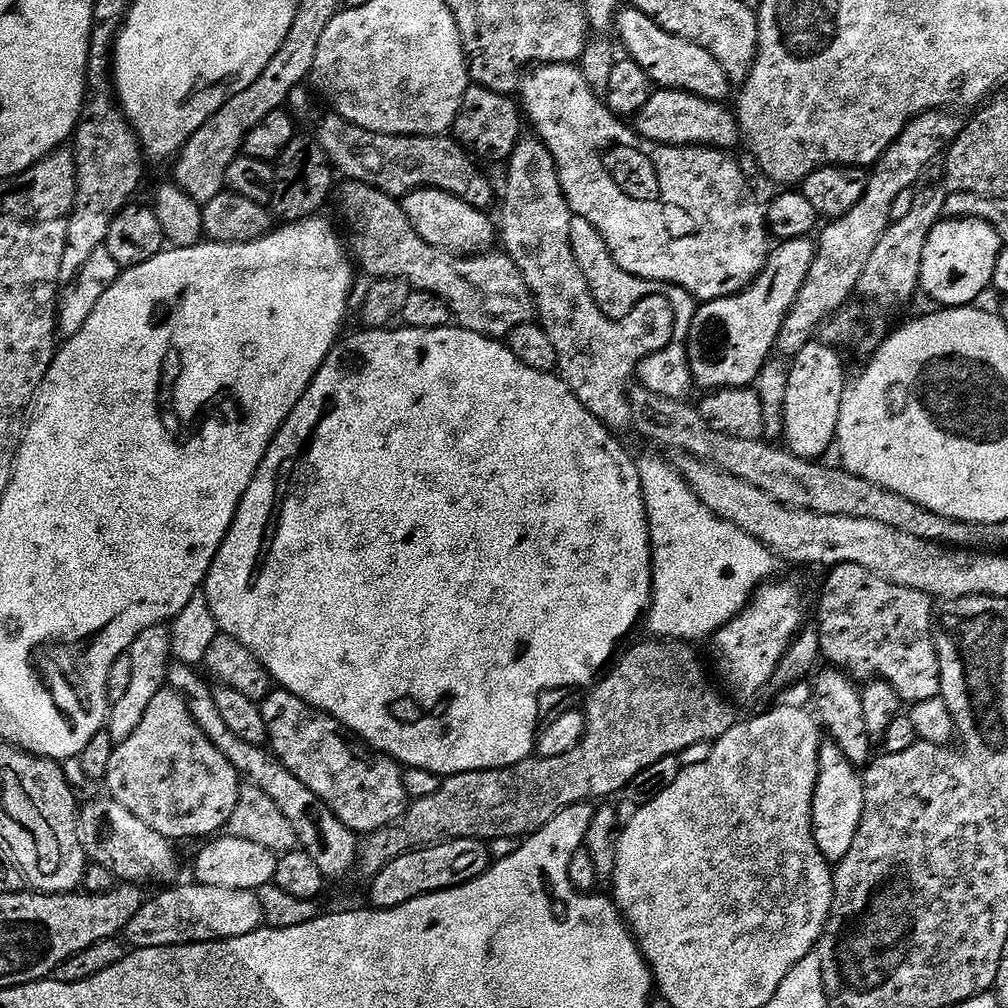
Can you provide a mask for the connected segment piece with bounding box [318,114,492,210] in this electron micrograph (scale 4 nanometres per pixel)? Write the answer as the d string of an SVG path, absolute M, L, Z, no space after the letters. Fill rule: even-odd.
M335 114L320 124L319 151L328 158L329 165L341 172L349 181L367 183L386 195L403 198L419 188L437 188L457 196L462 202L481 210L491 209L492 184L484 177L481 165L455 139L442 136L387 136L381 132L368 132L362 126L354 126L346 118Z

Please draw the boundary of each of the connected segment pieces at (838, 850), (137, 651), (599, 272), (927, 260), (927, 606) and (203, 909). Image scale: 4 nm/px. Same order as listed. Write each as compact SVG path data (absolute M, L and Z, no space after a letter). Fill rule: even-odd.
M821 747L820 775L816 777L812 799L812 833L825 860L838 862L850 854L850 846L854 846L854 834L858 834L863 813L864 781L861 773L837 747Z
M157 626L142 630L142 634L138 634L138 638L126 653L128 672L132 677L125 688L123 685L122 691L111 705L106 721L106 732L113 736L113 741L119 742L130 738L130 734L138 730L138 722L142 722L142 714L146 714L146 706L150 706L154 694L165 691L168 669L173 659L172 644L174 645L173 633L169 629L167 632L166 629L167 627Z
M573 216L570 222L570 246L578 262L578 270L582 270L584 280L592 291L594 302L600 307L602 314L606 314L612 320L631 316L638 302L649 299L653 295L654 288L649 281L638 278L616 265L606 242L600 237L598 230L594 230L590 222L586 222L586 218Z
M941 219L939 224L930 230L930 238L926 238L926 250L922 250L922 270L920 271L920 288L930 299L933 305L945 308L966 308L977 303L976 300L984 291L990 288L995 274L995 263L998 262L1002 251L1000 235L991 224L982 220L971 219Z
M837 564L825 576L818 625L823 659L857 681L879 678L909 705L937 699L940 680L933 640L933 597L900 588L853 564Z
M195 882L174 887L152 900L147 899L125 928L125 939L128 938L127 943L133 949L229 940L255 932L263 923L261 907L253 892L219 889Z

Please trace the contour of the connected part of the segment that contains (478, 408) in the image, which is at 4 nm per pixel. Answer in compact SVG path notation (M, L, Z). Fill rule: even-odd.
M389 326L359 331L353 336L345 335L337 343L326 362L322 362L306 394L302 394L298 406L294 406L294 410L272 439L264 461L258 466L246 494L240 500L226 538L220 543L218 554L208 571L208 579L202 585L203 595L208 598L215 627L223 635L242 642L246 650L253 652L260 659L260 665L283 691L302 698L312 708L334 717L369 748L391 756L397 764L409 764L412 768L433 772L436 778L457 776L463 772L481 772L487 768L513 768L515 764L529 759L535 753L536 737L539 736L540 729L549 720L575 705L572 703L576 700L576 692L587 693L597 683L601 673L617 659L616 647L639 624L641 627L648 609L652 606L652 543L648 541L648 515L644 509L640 469L637 461L632 461L631 454L616 441L619 439L598 418L591 416L586 406L582 406L582 402L578 402L576 395L568 389L566 381L551 372L530 370L530 366L518 362L518 358L514 358L514 354L508 349L507 343L499 339L471 333L459 326L438 329Z

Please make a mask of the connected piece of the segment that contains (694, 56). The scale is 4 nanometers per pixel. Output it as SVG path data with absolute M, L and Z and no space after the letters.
M631 6L621 7L617 12L614 32L620 35L620 40L628 51L625 52L627 59L633 60L653 85L688 92L691 96L701 96L703 100L727 101L729 78L714 54L702 50L702 46L677 36L669 36L649 16Z

